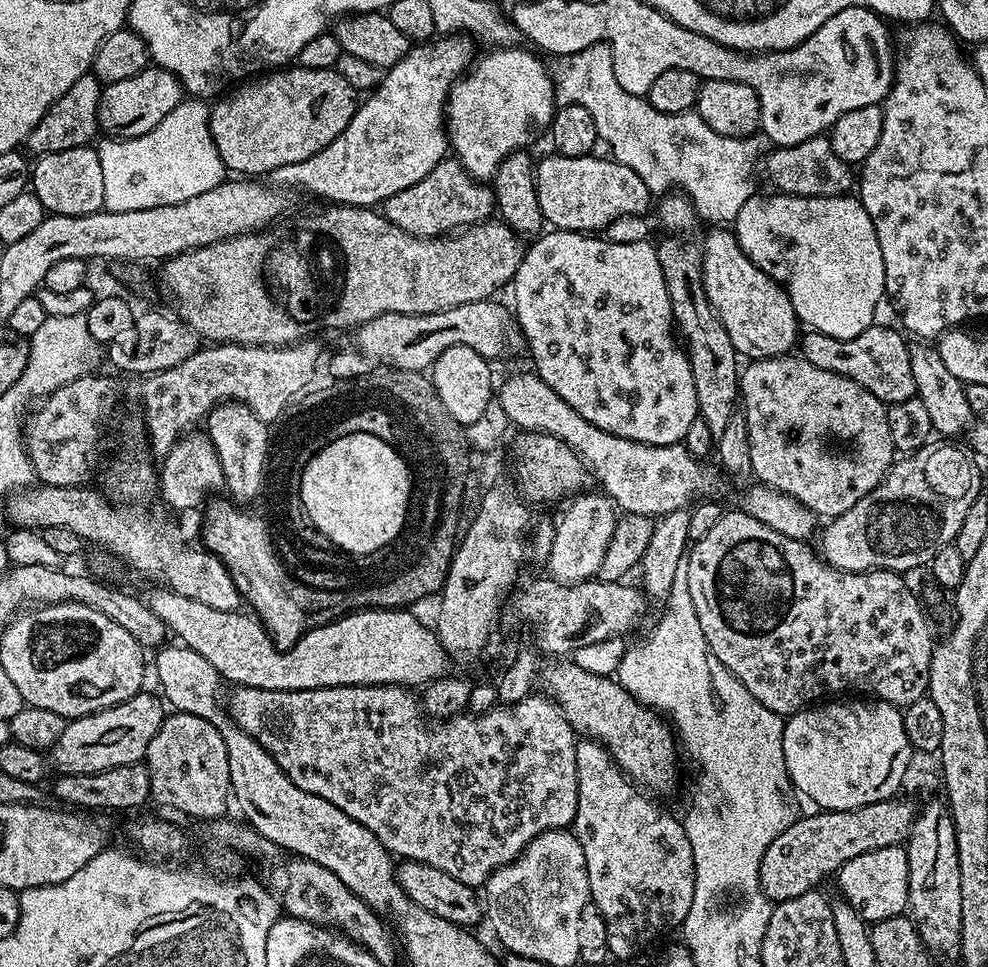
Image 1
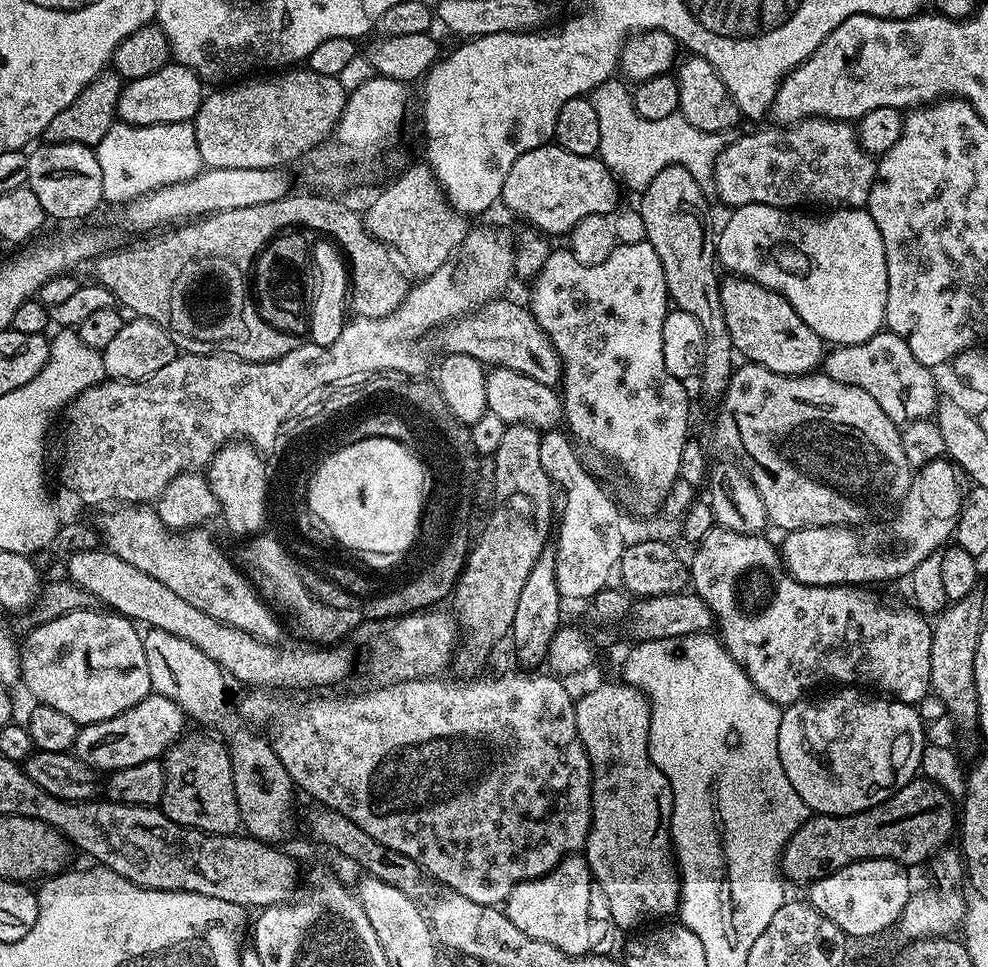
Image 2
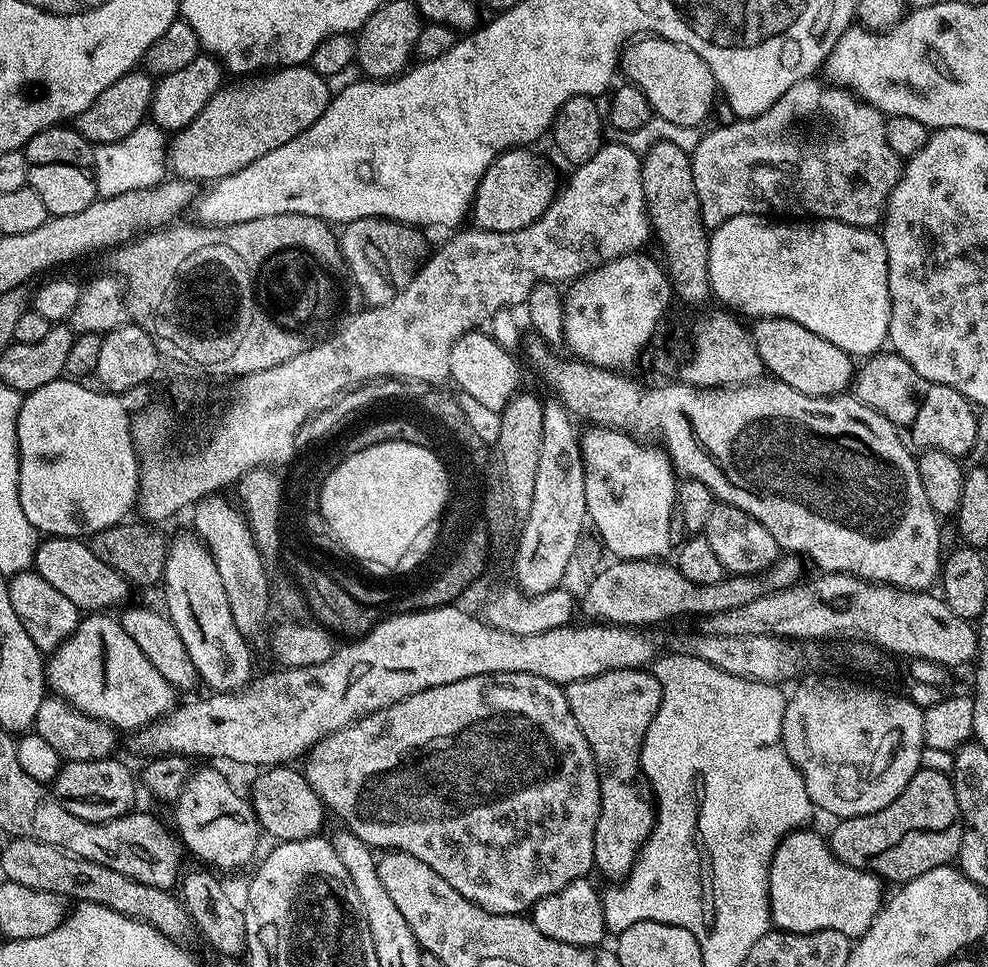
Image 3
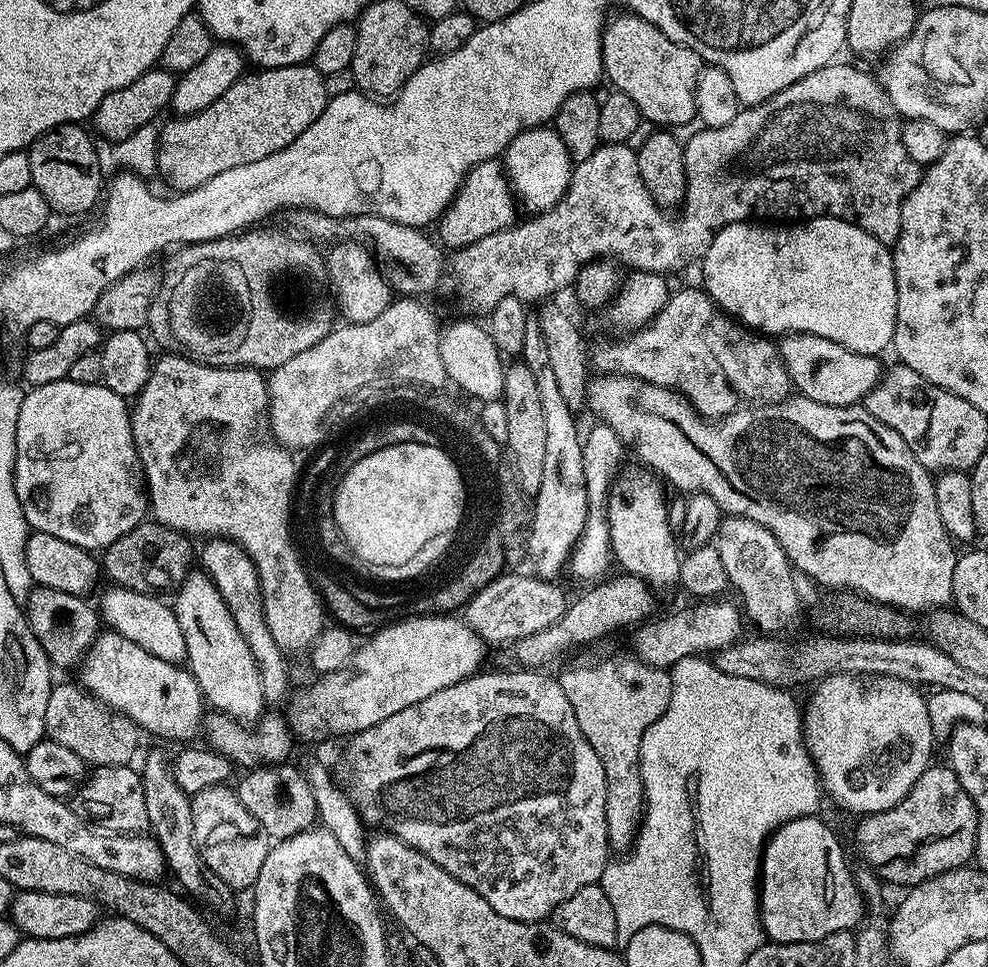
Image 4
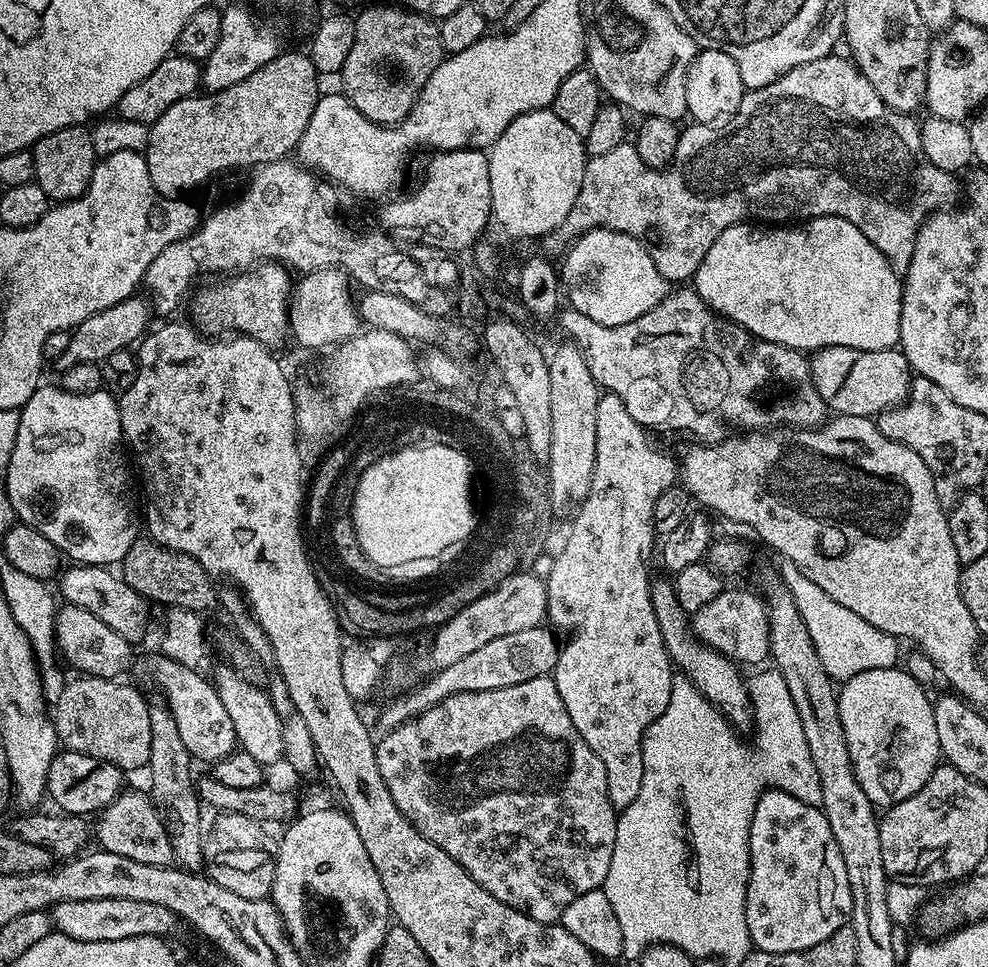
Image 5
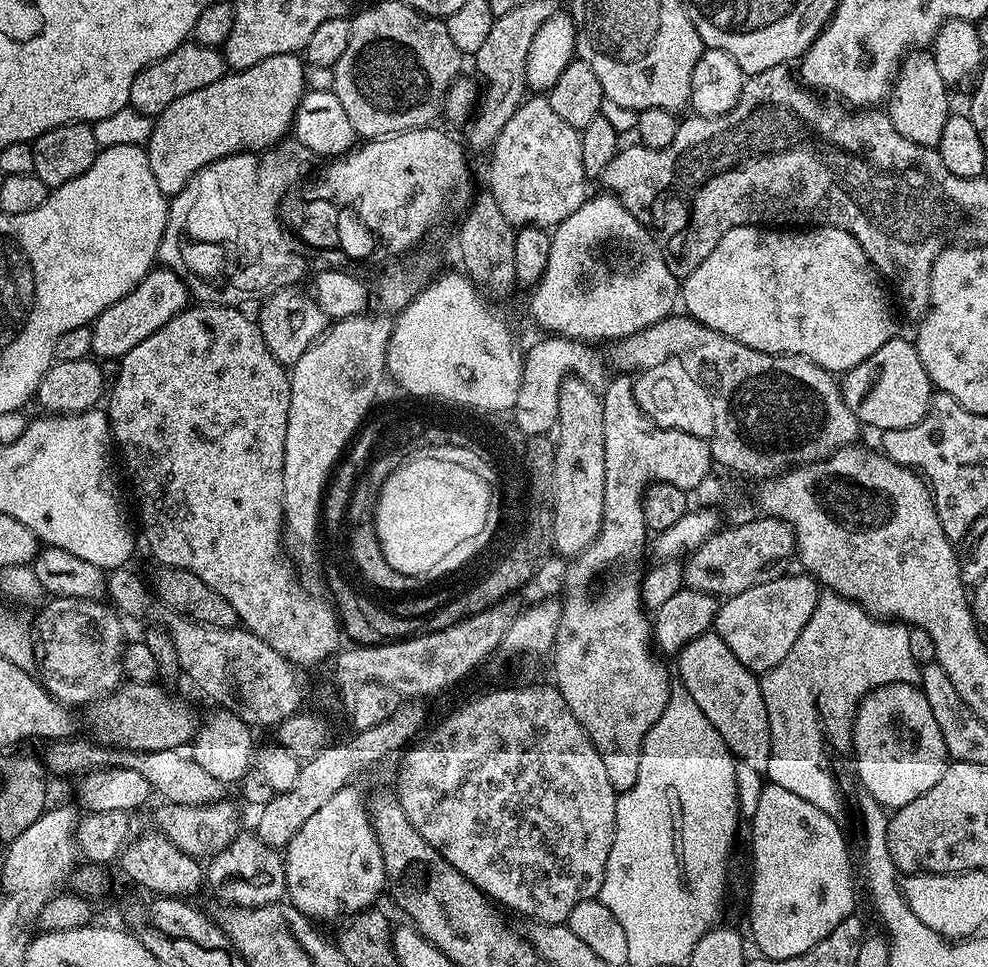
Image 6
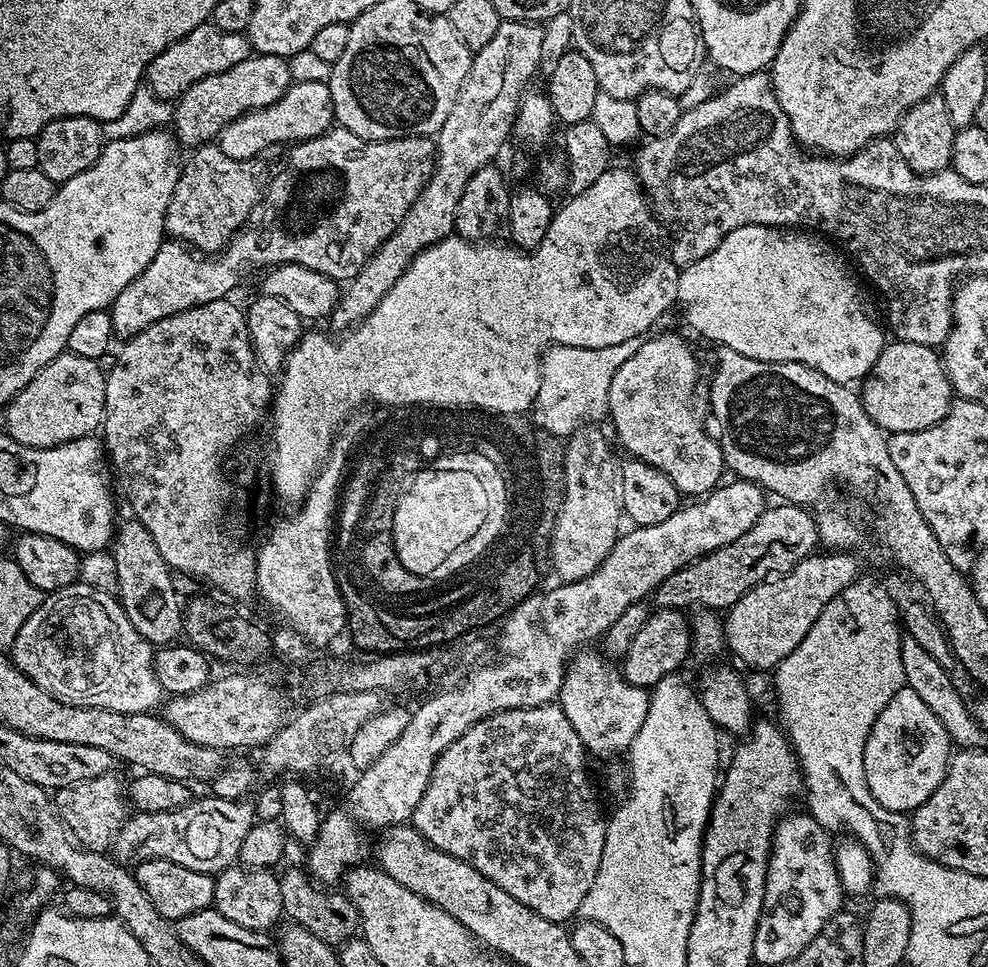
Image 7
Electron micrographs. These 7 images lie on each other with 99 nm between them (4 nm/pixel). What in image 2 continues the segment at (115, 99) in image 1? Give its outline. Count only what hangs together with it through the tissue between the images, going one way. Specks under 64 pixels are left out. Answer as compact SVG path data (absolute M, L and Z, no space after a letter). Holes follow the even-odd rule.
M169 62L162 70L154 70L154 74L146 74L146 78L129 80L118 98L117 117L133 128L138 126L158 126L170 122L195 121L198 110L206 95L205 81L194 70L185 64Z

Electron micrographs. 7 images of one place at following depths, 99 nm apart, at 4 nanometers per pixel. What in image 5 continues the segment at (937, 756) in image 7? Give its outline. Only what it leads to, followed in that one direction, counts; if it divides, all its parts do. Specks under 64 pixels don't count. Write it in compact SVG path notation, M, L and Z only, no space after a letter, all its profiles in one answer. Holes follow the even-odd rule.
M900 666L862 670L862 674L854 674L854 678L839 685L836 701L838 714L842 718L842 730L846 734L846 746L850 750L850 762L866 798L870 798L877 806L897 804L910 798L910 794L922 790L930 774L934 774L941 763L938 729L934 726L933 701L930 696L928 700L927 694L926 688Z

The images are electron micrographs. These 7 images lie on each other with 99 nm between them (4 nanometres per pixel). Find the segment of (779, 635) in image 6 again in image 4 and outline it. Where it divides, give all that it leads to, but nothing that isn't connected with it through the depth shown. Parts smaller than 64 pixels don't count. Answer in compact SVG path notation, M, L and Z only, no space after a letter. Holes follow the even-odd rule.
M708 598L703 602L692 602L689 608L680 608L677 612L662 617L661 620L652 618L641 623L635 629L637 631L635 659L655 668L668 670L673 664L687 656L715 654L721 652L726 646L736 643L741 639L743 632L740 631L743 630L745 624L741 609L728 600L716 599Z

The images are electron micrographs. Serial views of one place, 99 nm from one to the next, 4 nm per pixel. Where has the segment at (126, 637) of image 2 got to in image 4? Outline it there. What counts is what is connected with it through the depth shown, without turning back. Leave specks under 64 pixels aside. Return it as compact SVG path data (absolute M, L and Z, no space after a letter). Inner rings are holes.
M104 630L89 648L86 659L79 665L79 672L79 683L91 696L133 720L145 733L153 732L164 740L188 740L184 742L195 741L192 739L199 732L201 735L206 720L206 701L187 667L162 662L162 658L154 658L154 654L130 642L130 638Z

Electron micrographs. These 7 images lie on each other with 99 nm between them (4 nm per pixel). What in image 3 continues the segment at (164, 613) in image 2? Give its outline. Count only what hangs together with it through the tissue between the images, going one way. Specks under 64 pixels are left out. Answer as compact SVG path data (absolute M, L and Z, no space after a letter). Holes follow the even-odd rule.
M58 536L45 539L36 551L34 571L42 578L46 578L46 582L50 582L50 586L54 586L58 594L70 598L70 602L74 602L74 606L84 614L112 610L108 608L122 603L127 598L130 587L129 581L118 569L102 562L102 559L94 554L94 550L80 538Z

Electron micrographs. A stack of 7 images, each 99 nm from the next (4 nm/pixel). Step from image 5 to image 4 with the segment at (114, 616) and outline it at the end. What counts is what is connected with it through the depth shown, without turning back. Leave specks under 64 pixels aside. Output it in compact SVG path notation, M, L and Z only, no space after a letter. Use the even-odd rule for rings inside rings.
M109 586L100 596L98 612L103 623L122 638L130 638L142 650L154 654L154 658L162 658L162 662L183 665L188 659L186 654L186 638L182 638L182 626L178 626L178 618L171 603L163 604L156 594L135 592L119 586Z

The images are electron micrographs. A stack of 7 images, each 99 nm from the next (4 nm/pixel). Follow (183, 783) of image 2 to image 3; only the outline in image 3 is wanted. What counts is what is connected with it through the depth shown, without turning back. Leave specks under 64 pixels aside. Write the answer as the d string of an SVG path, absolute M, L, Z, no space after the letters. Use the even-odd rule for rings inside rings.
M204 766L189 775L174 805L178 839L204 860L213 860L220 866L244 863L256 852L256 843L262 837L262 829L256 818L256 809L232 789L232 784L219 772L219 767Z

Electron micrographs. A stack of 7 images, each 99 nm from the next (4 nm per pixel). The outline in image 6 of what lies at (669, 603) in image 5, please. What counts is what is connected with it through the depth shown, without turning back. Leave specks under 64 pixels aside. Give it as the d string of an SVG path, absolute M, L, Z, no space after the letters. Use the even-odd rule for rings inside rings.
M709 630L694 638L681 652L675 653L674 672L679 683L698 702L698 710L710 718L710 726L718 730L728 751L752 772L767 773L772 757L770 722L766 714L766 702L762 702L760 676L751 672L742 662L730 658L726 642Z

